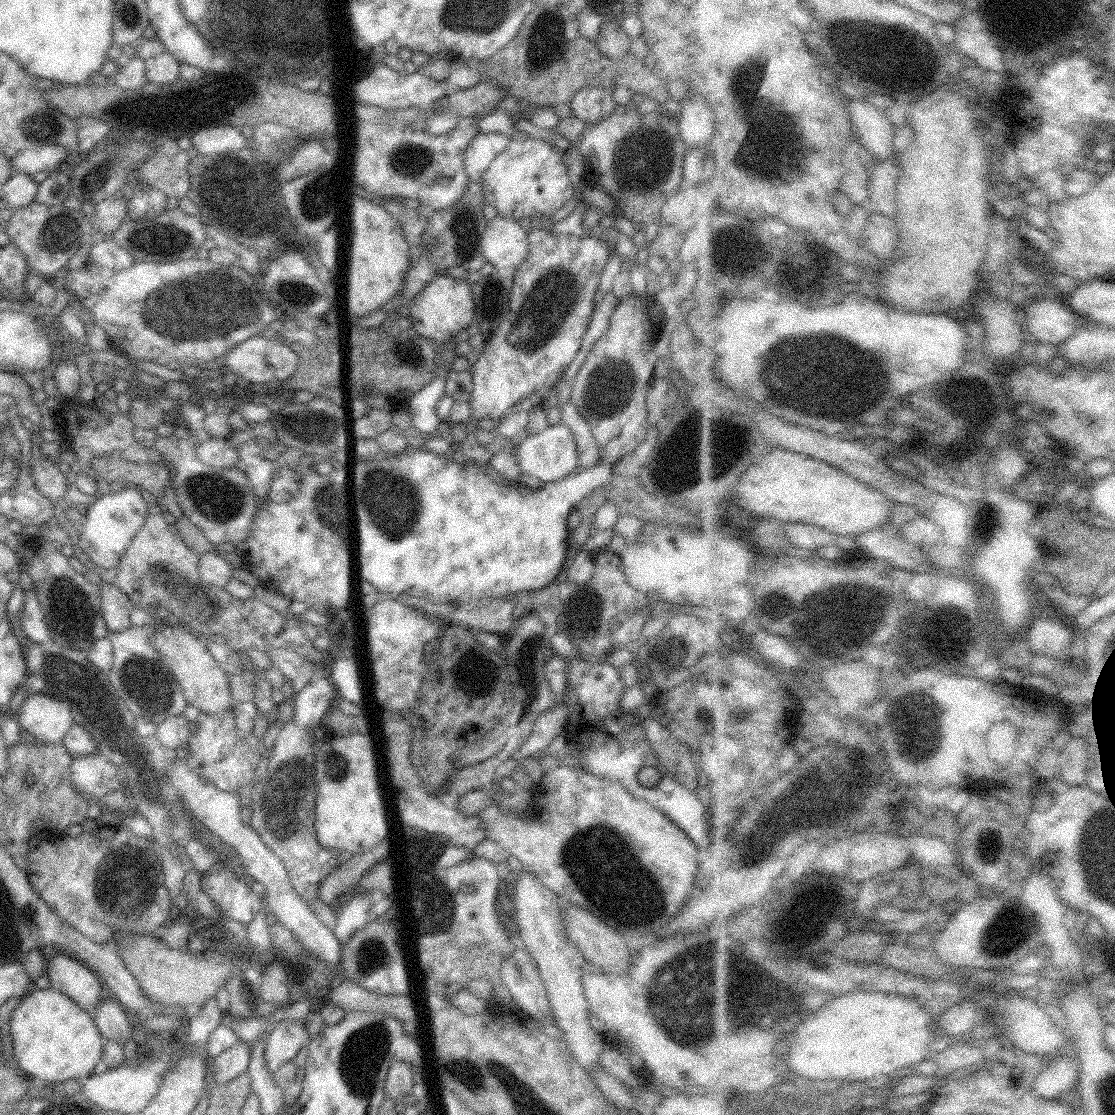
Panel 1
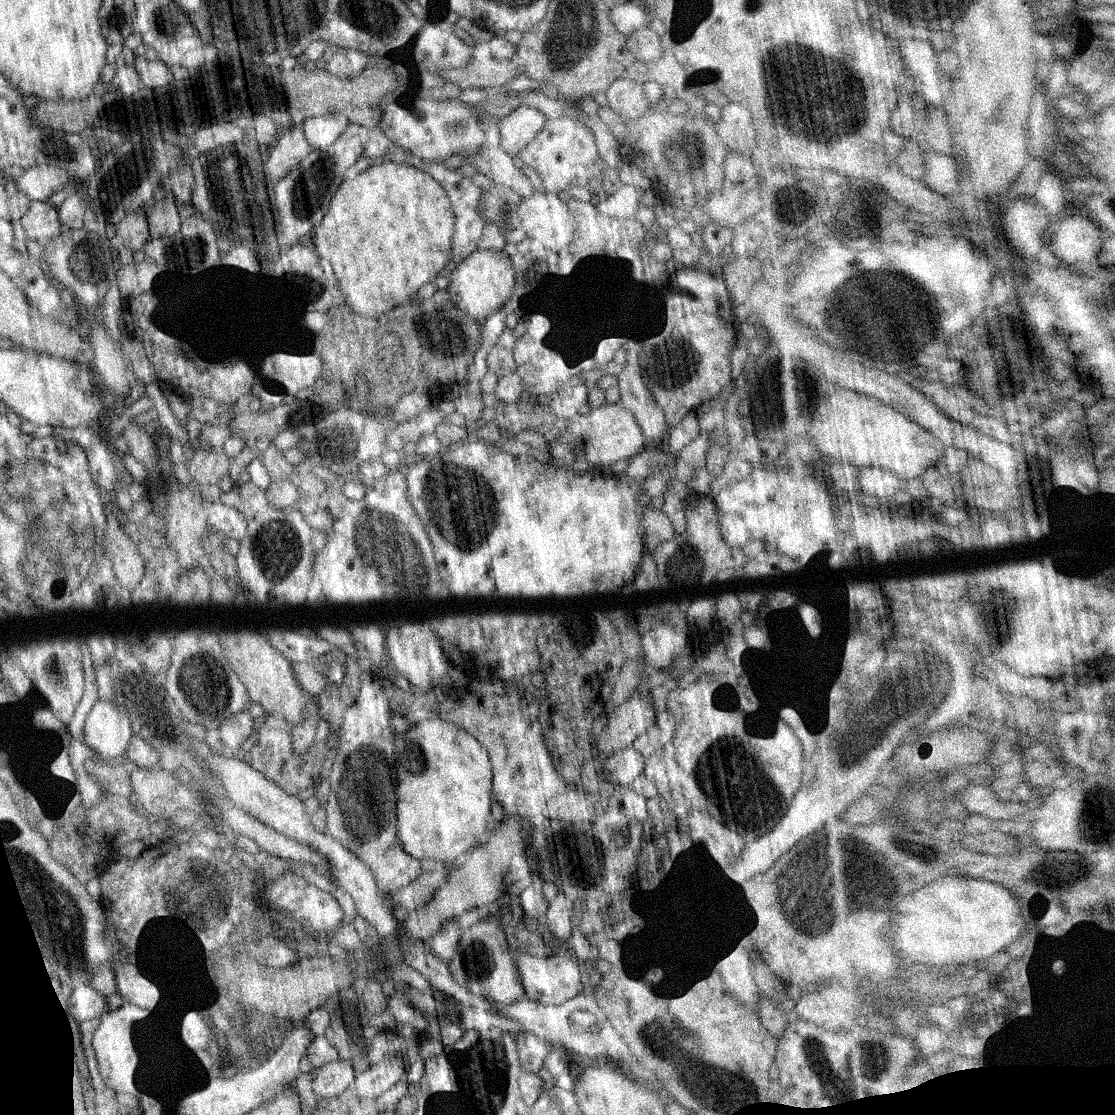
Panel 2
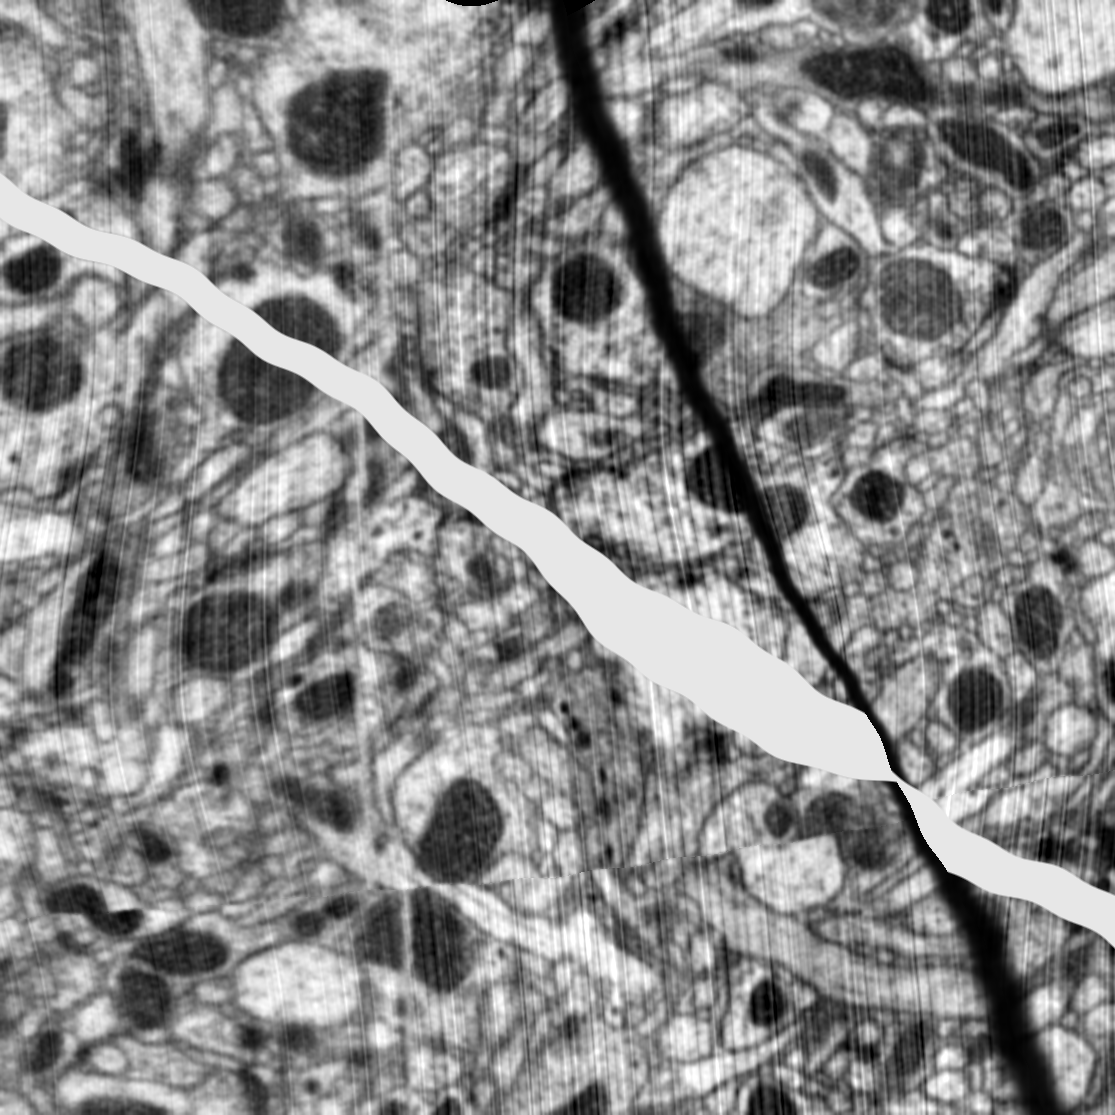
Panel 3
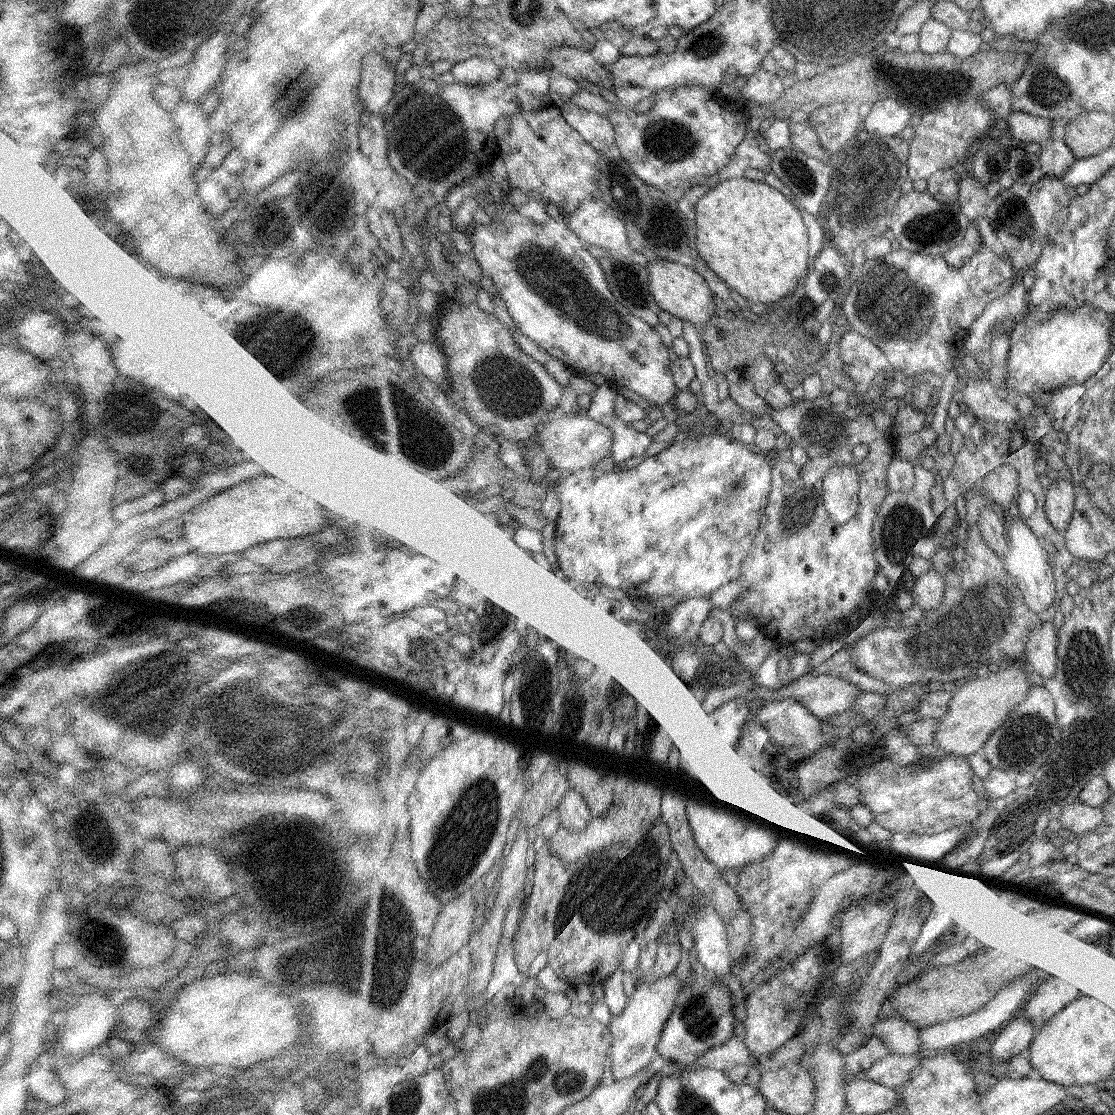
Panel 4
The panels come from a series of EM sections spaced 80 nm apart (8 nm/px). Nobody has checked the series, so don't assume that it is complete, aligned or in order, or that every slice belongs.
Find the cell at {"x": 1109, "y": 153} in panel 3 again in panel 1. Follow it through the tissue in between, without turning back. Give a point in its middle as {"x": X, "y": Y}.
{"x": 31, "y": 160}

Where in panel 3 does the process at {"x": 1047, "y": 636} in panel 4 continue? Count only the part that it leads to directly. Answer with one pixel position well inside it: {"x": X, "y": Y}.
{"x": 996, "y": 630}

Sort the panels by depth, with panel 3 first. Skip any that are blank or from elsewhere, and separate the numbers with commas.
3, 2, 1, 4

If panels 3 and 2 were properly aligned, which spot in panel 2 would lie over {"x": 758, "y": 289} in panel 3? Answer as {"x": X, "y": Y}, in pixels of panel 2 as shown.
{"x": 370, "y": 296}

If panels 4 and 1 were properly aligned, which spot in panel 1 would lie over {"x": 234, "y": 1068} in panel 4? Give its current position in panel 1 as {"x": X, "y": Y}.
{"x": 868, "y": 1081}

